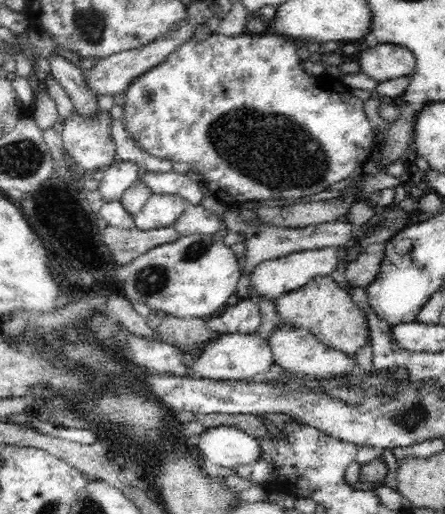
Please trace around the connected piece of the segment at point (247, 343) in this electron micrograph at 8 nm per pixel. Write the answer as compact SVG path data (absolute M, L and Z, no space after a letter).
M257 332L252 334L222 334L219 335L216 342L209 342L208 345L192 363L190 369L187 369L188 377L216 381L239 381L239 379L248 381L248 379L263 376L275 364L270 345Z

